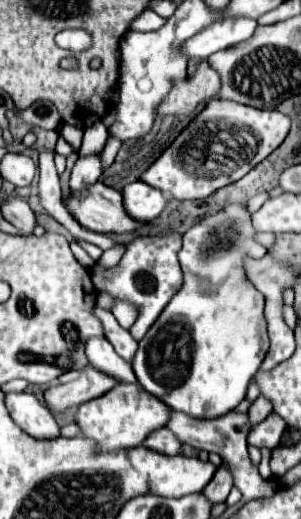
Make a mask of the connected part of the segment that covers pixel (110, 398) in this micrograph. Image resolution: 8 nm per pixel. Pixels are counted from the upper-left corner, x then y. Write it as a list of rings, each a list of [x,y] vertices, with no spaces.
[[[120,383],[112,387],[108,393],[104,393],[102,397],[82,403],[76,413],[76,423],[80,425],[84,437],[98,441],[100,449],[126,449],[126,447],[142,445],[142,441],[152,431],[162,429],[170,419],[170,411],[172,409],[168,405],[162,405],[158,397],[146,393],[142,385]]]

